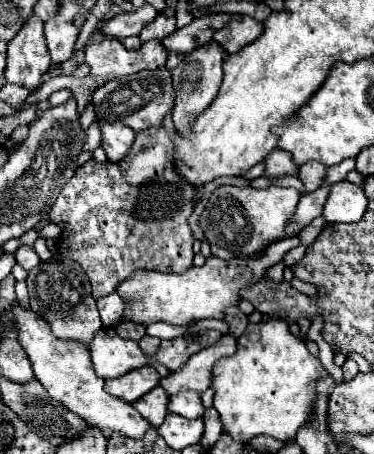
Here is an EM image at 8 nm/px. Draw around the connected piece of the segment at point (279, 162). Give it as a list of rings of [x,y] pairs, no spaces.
[[[276,148],[272,154],[266,156],[264,160],[264,176],[266,178],[280,178],[280,176],[298,176],[298,166],[292,162],[290,158],[290,152],[282,150],[282,148]]]

